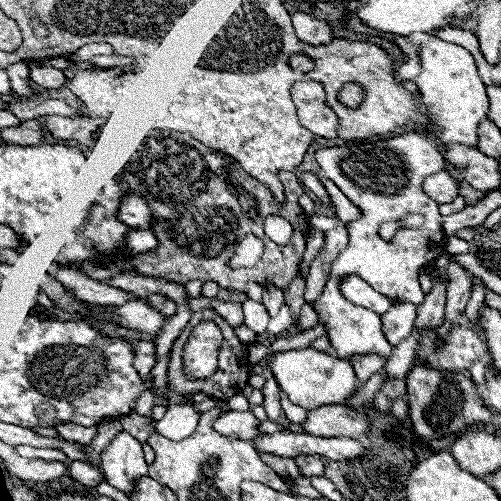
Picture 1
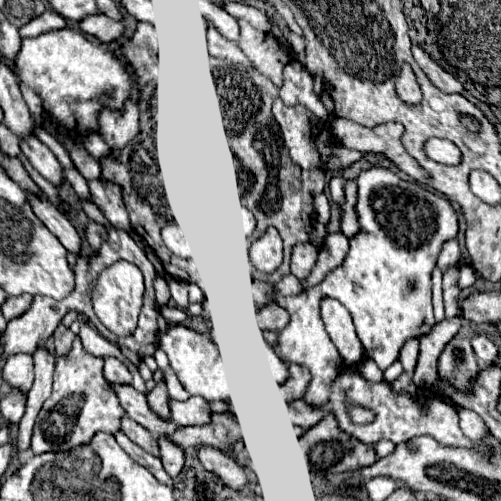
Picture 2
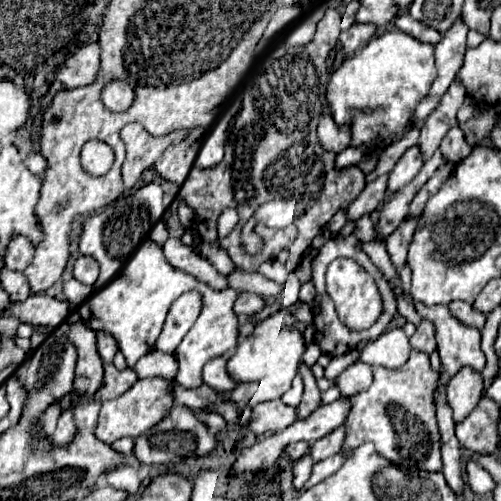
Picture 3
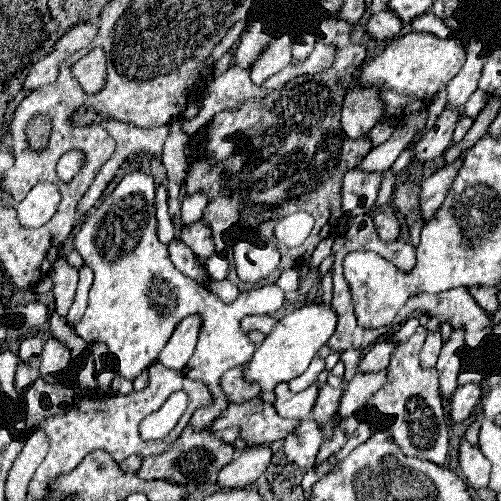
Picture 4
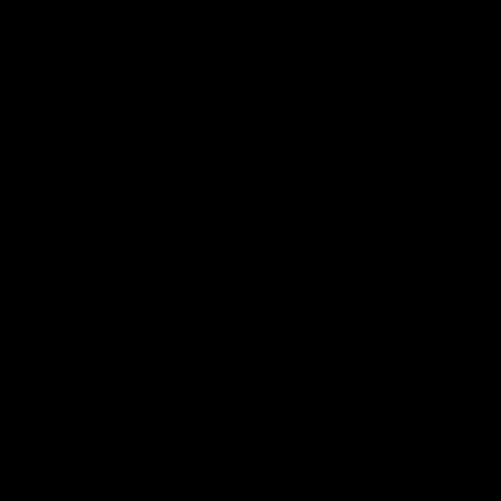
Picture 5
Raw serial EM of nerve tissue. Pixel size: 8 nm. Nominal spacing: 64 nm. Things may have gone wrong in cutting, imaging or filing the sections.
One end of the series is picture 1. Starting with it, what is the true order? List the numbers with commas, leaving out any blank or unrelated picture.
1, 3, 2, 4

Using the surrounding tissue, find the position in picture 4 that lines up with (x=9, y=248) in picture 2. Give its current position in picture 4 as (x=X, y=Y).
(x=475, y=241)

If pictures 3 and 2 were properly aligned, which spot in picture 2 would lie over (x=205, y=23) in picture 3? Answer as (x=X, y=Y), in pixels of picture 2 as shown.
(x=338, y=16)

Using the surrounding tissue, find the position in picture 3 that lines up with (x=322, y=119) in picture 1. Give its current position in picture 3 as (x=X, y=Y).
(x=134, y=165)

